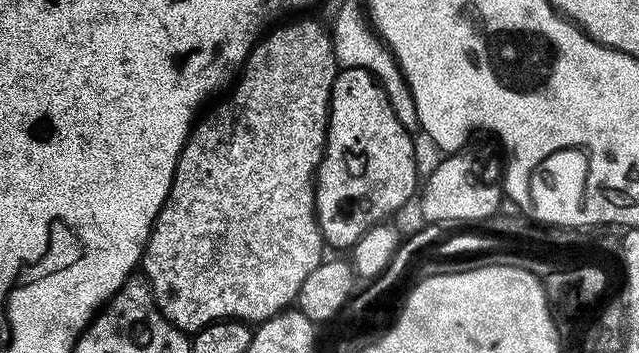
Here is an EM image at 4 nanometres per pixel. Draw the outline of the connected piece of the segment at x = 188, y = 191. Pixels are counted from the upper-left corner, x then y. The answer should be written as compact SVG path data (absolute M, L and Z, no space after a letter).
M293 20L282 28L274 27L273 33L262 35L256 46L249 51L245 66L239 73L239 79L232 85L233 93L218 106L217 112L210 116L202 115L194 123L189 139L181 147L181 153L175 166L171 190L165 199L165 205L159 210L153 223L153 233L145 243L141 254L140 271L149 281L157 311L186 334L203 331L209 324L220 320L240 320L256 326L263 320L269 320L280 312L286 311L296 301L307 274L319 266L327 252L327 245L317 224L317 202L315 199L315 177L325 154L325 133L329 130L329 99L333 83L339 71L339 65L333 49L333 38L328 27L317 20Z

